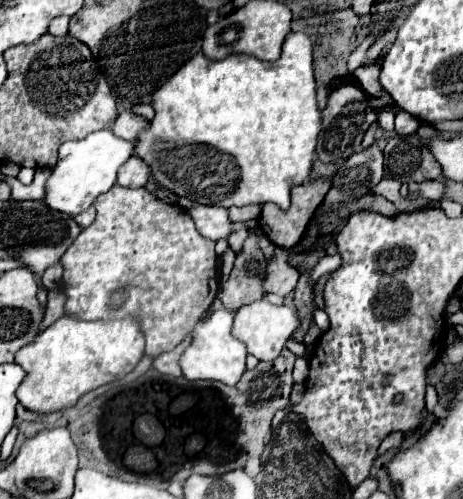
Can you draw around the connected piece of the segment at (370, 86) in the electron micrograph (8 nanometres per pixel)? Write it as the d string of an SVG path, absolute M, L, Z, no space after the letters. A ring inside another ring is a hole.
M380 64L361 66L352 72L355 82L368 94L379 97L382 87L379 83Z

